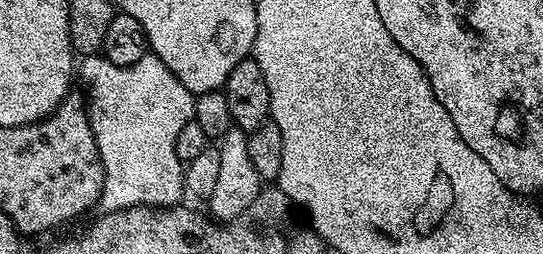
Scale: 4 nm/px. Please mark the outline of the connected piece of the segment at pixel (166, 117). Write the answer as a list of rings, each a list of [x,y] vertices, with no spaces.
[[[145,52],[138,63],[118,67],[110,63],[103,55],[88,55],[79,62],[78,77],[84,80],[88,88],[86,92],[86,108],[88,118],[94,131],[94,139],[98,143],[98,151],[104,168],[104,190],[98,205],[101,210],[113,213],[119,209],[129,209],[139,205],[153,207],[176,207],[181,204],[180,197],[184,192],[184,165],[178,159],[178,151],[174,151],[174,142],[178,140],[178,131],[193,121],[196,115],[196,97],[181,83],[158,59],[156,54]]]

